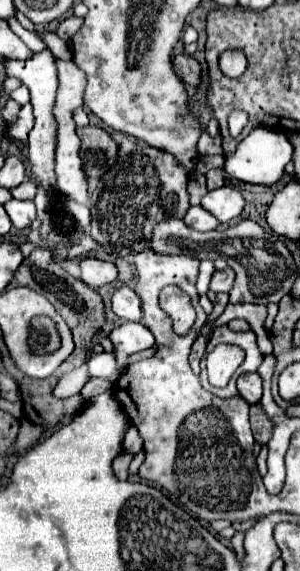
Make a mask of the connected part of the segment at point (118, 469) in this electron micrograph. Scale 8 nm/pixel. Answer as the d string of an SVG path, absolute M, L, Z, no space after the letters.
M121 453L121 455L115 457L115 461L113 461L113 473L115 473L115 477L119 477L119 479L127 479L129 477L127 475L127 467L129 467L131 459L133 457L129 457L127 453Z

